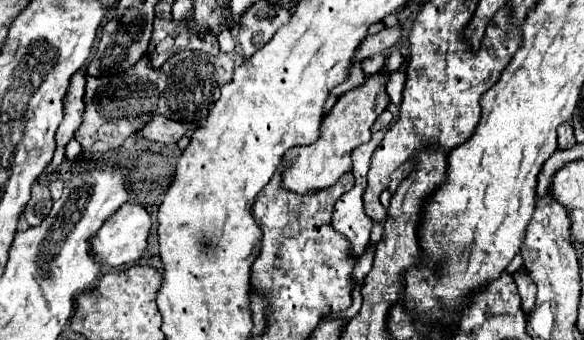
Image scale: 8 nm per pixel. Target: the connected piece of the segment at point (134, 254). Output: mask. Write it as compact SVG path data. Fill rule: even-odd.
M125 203L95 233L95 237L91 239L91 253L93 253L95 261L101 263L101 265L111 265L111 267L129 265L133 261L137 261L141 257L141 253L145 251L149 229L151 229L149 213L141 205L137 205L137 203Z

